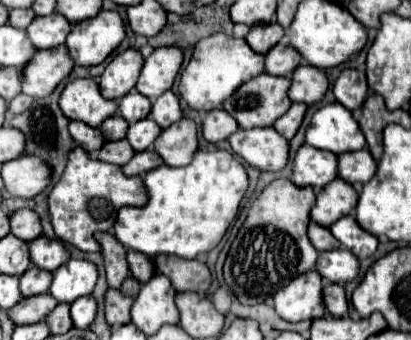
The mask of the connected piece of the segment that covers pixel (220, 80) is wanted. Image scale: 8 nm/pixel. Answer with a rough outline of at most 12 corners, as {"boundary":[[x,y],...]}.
{"boundary":[[200,38],[180,74],[192,110],[218,108],[264,72],[244,38]]}

